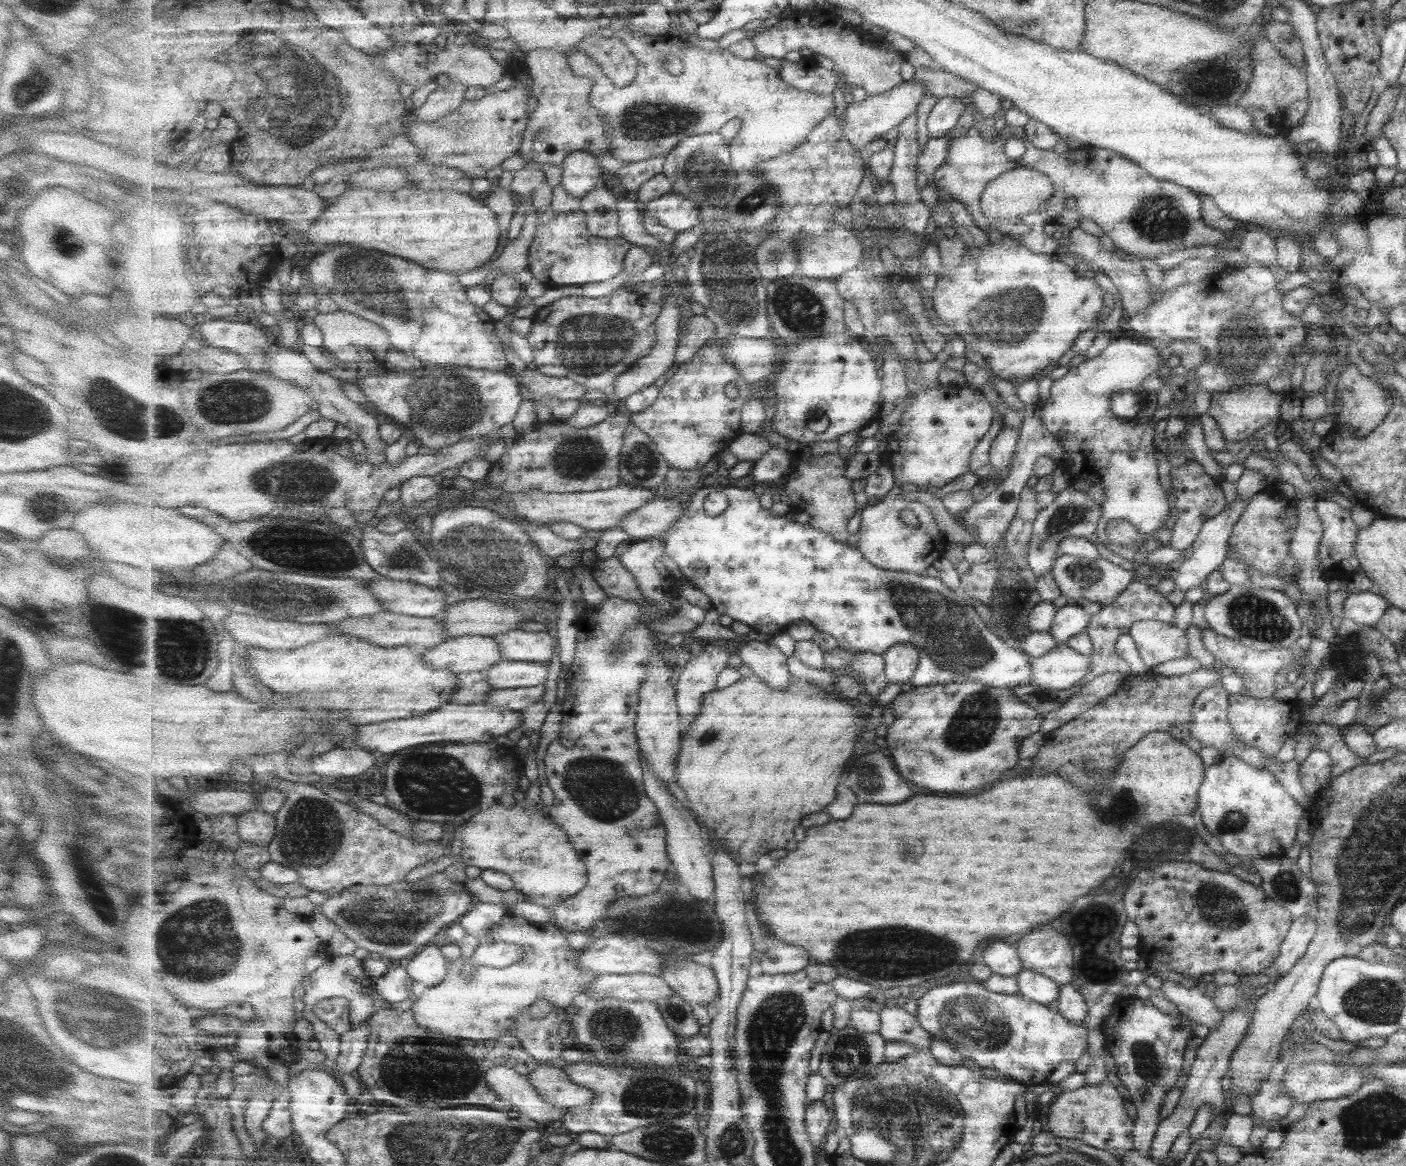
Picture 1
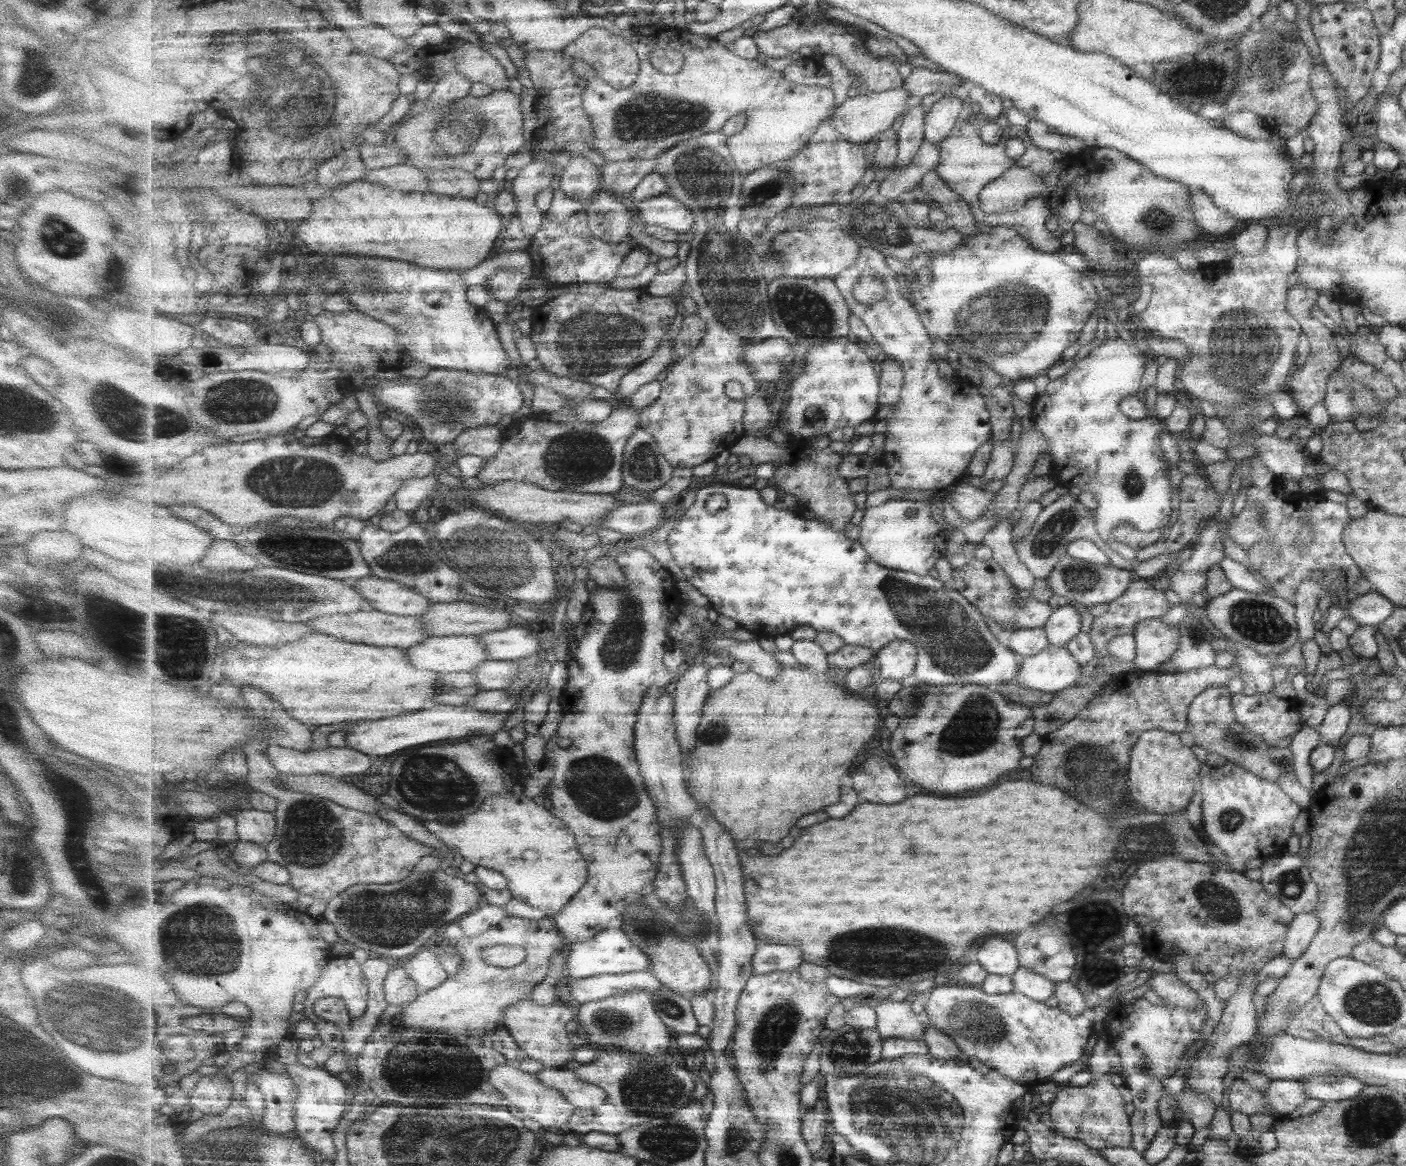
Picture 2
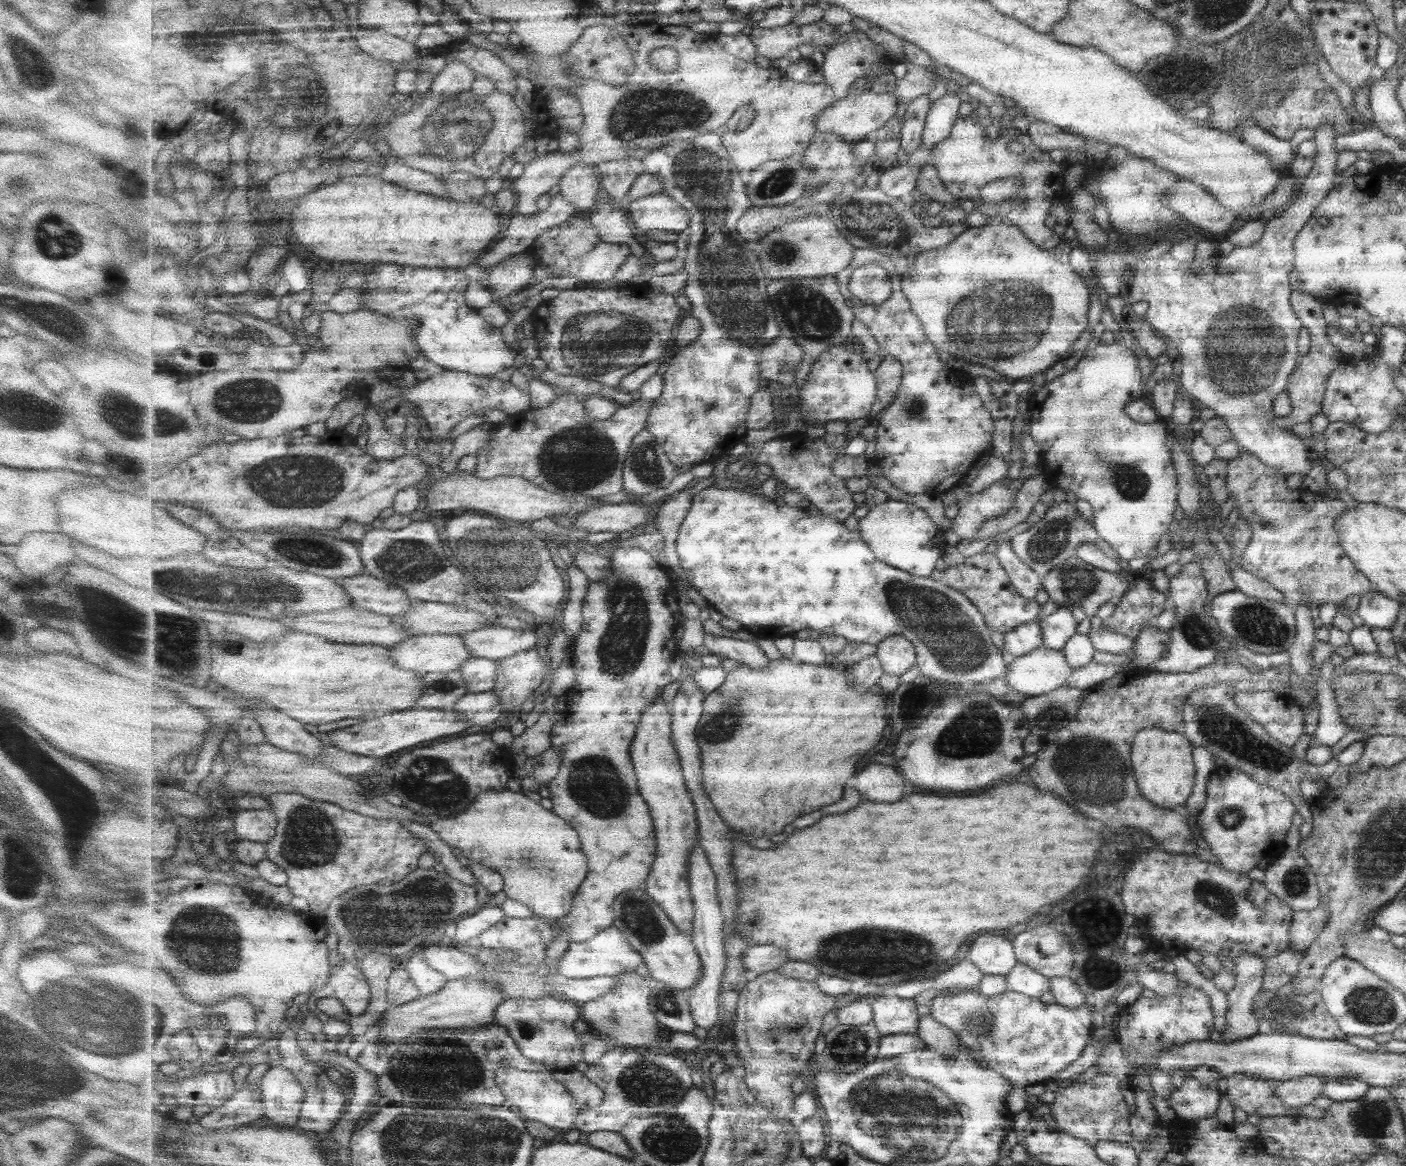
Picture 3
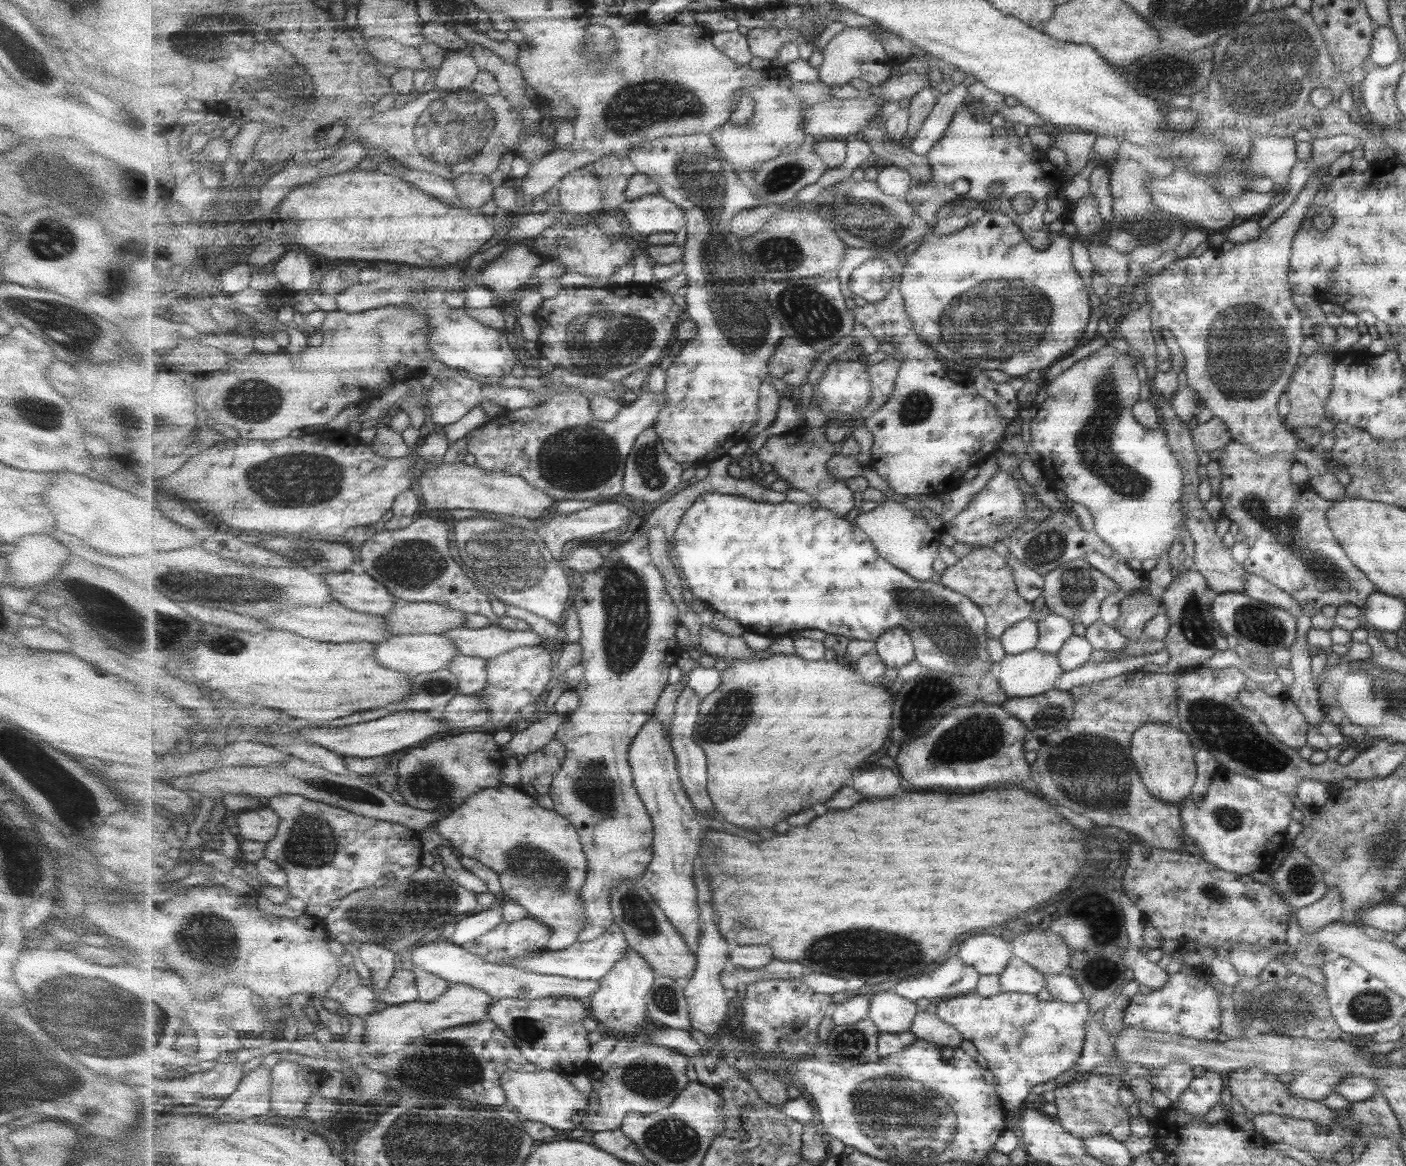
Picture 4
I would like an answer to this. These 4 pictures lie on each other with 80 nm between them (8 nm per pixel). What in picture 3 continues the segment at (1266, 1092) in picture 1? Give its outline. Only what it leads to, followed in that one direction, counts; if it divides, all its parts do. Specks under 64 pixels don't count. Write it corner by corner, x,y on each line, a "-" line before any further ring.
1302,1076
1291,1080
1278,1081
1274,1095
1287,1108
1310,1104
1313,1098
1320,1096
1322,1076

